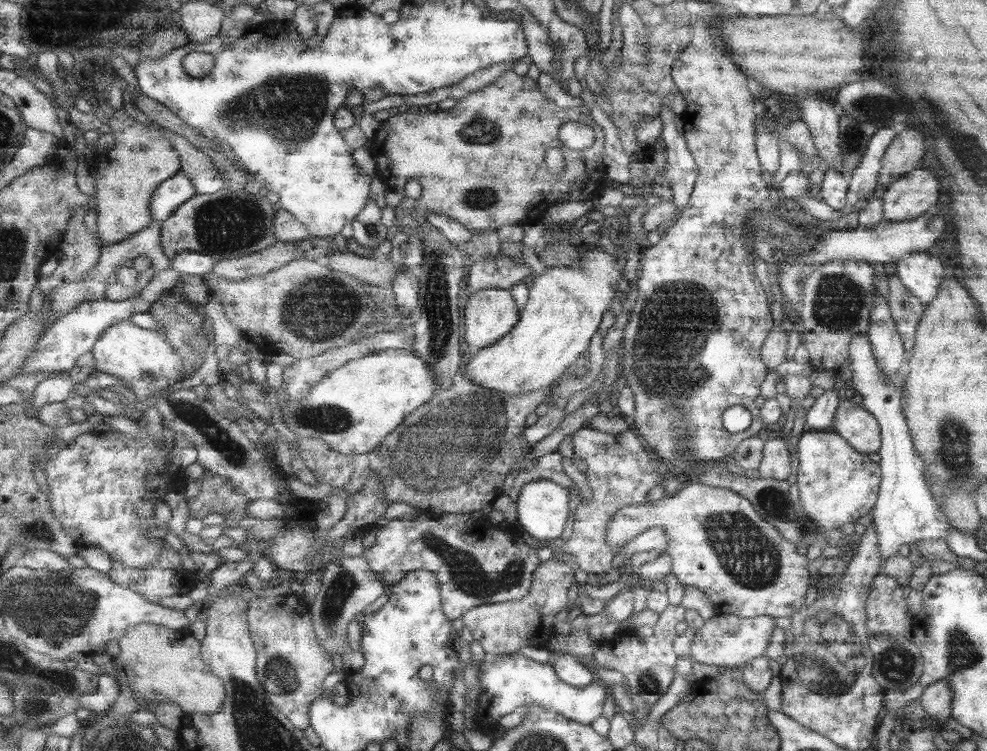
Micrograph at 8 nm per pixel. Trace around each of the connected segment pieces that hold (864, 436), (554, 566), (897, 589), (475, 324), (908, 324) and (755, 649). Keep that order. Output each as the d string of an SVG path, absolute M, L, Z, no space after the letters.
M840 392L840 403L835 409L831 430L838 434L855 452L861 455L876 453L880 445L880 432L877 421L860 404L852 403L849 398L843 398Z
M551 558L543 561L535 571L532 587L525 599L498 604L483 604L467 612L461 619L471 632L473 639L479 641L486 652L493 656L511 654L525 646L546 648L548 642L557 634L553 626L558 622L556 616L565 612L569 602L569 586L576 584L573 577L574 565L561 563Z
M879 571L871 581L865 602L865 626L871 636L885 635L894 639L911 639L911 617L907 617L905 596L900 584Z
M490 288L471 293L462 313L464 317L463 340L471 348L490 347L506 337L515 328L521 315L521 309L510 289Z
M895 275L887 276L886 301L907 353L914 346L914 334L926 304L915 298Z
M723 613L714 615L694 631L689 645L689 656L695 662L719 666L720 670L737 669L749 660L764 654L774 628L773 618L769 616L743 618Z

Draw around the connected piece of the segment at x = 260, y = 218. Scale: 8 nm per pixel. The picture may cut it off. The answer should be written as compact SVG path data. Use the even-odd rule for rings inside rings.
M225 188L213 194L198 194L179 207L173 216L163 221L162 246L174 259L180 251L197 251L217 261L241 258L269 248L277 241L274 218L279 207L269 202L264 191L249 194Z

